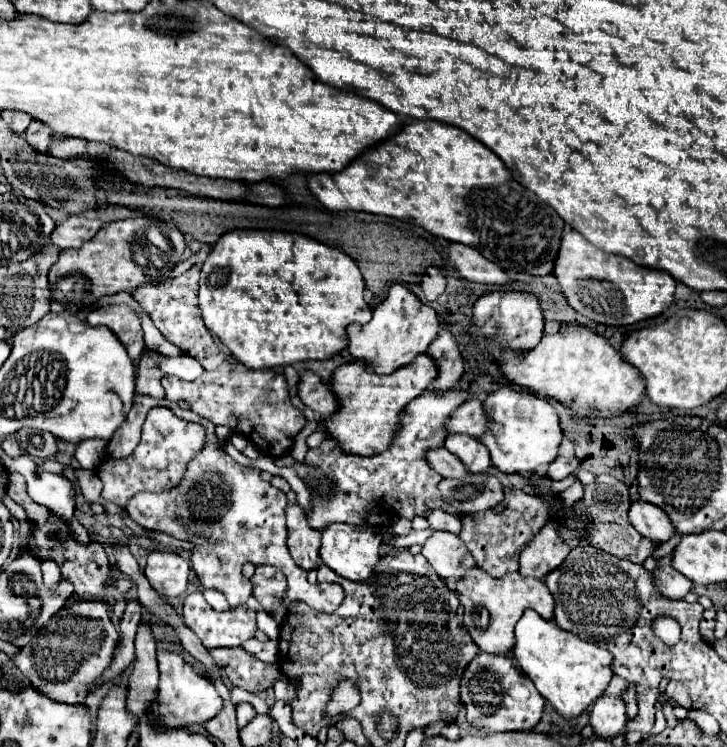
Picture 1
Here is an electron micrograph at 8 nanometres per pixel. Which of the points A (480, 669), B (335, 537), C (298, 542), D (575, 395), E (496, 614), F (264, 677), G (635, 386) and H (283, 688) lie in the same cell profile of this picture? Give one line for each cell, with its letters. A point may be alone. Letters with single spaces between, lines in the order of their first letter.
A
B
C
D G
E
F
H

